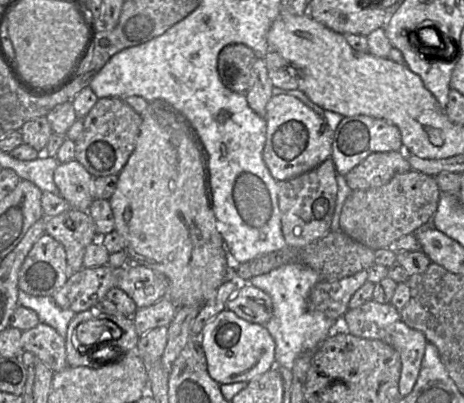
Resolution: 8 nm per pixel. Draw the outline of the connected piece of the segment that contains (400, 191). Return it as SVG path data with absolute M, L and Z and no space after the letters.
M411 169L396 175L383 186L352 191L341 210L340 231L372 250L392 248L398 239L414 234L419 227L431 222L440 194L432 176Z

